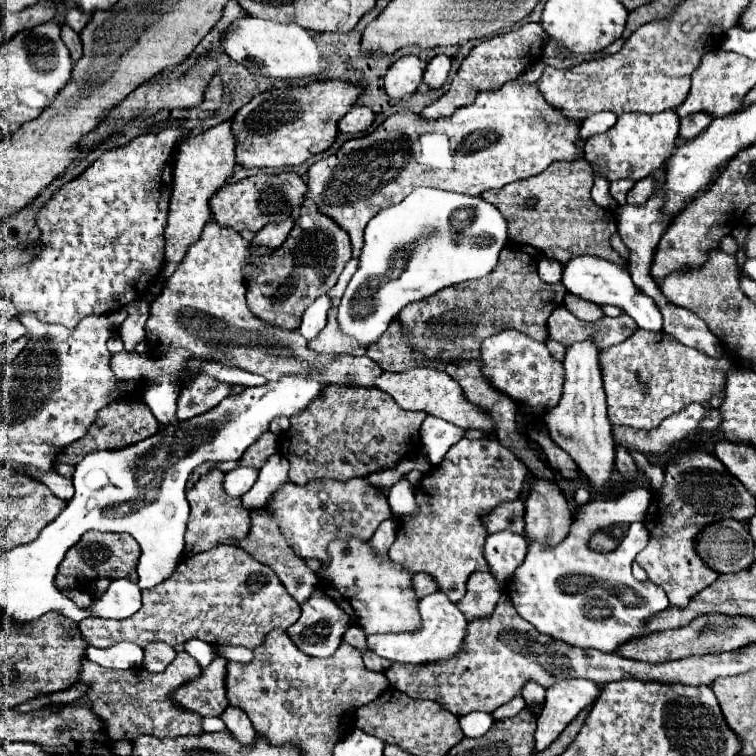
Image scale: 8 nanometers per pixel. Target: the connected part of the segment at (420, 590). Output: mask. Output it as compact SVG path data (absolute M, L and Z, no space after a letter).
M416 574L412 578L412 584L414 584L414 590L416 590L416 594L420 598L422 596L428 596L428 594L434 594L436 590L440 590L438 584L436 584L436 580L430 574Z

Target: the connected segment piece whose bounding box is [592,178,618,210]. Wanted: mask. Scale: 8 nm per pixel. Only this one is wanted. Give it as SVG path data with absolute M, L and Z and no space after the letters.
M600 178L600 180L596 180L596 186L592 188L592 200L598 204L598 206L602 206L602 208L610 208L610 210L616 210L616 200L610 196L610 192L608 192L608 180L604 180L604 178Z

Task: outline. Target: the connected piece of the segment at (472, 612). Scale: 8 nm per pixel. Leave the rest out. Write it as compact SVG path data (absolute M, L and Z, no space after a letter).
M474 572L474 576L470 576L468 580L468 592L464 600L458 602L458 608L468 620L486 618L494 612L494 606L500 600L500 596L500 584L490 572Z

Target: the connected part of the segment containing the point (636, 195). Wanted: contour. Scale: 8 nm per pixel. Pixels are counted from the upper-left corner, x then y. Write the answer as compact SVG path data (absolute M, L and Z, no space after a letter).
M648 176L646 180L640 180L632 186L632 190L628 192L628 202L630 204L644 204L652 192L654 192L654 180Z

